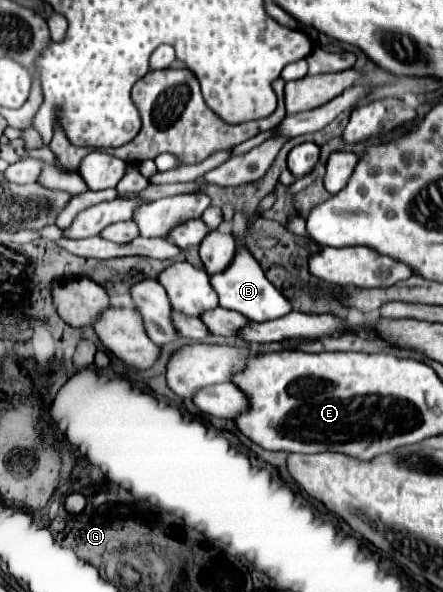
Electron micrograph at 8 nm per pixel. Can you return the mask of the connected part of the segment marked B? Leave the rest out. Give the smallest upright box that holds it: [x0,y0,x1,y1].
[211,248,293,322]

